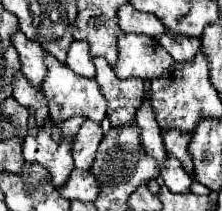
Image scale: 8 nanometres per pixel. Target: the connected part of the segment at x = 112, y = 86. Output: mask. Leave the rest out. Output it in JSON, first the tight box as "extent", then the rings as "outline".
{"extent":[94,58,144,128],"outline":[[[94,58],[96,82],[108,100],[106,116],[114,128],[134,124],[136,112],[144,100],[144,82],[140,78],[118,80],[112,66],[104,58]]]}

